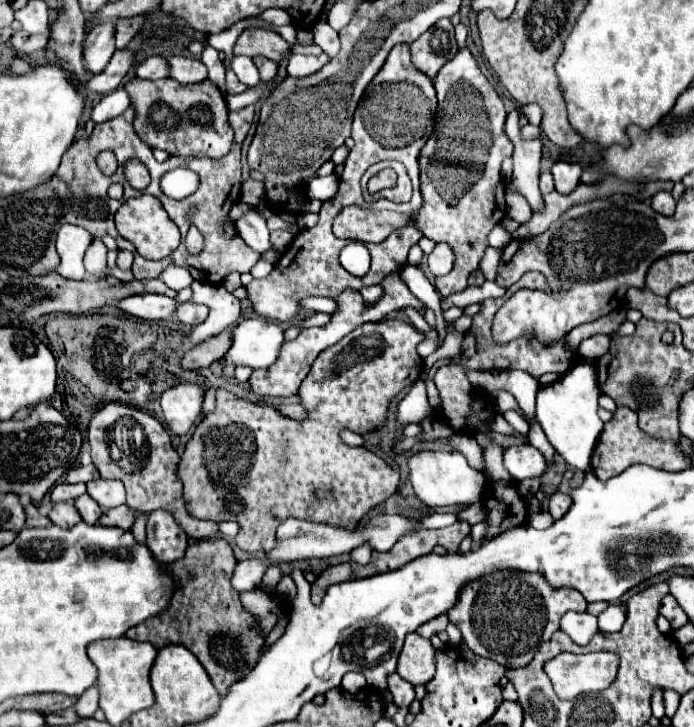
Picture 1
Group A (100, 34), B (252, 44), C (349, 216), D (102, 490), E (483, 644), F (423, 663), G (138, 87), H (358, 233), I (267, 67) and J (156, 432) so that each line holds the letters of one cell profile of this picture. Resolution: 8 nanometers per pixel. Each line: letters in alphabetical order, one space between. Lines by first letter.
A
B
C H
D
E
F
G
I
J

